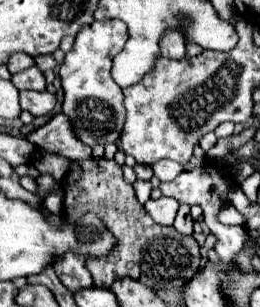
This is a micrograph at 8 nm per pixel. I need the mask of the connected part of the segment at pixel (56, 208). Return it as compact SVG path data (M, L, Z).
M61 192L47 196L45 208L47 208L47 210L51 210L53 214L63 214L63 200L61 200Z

